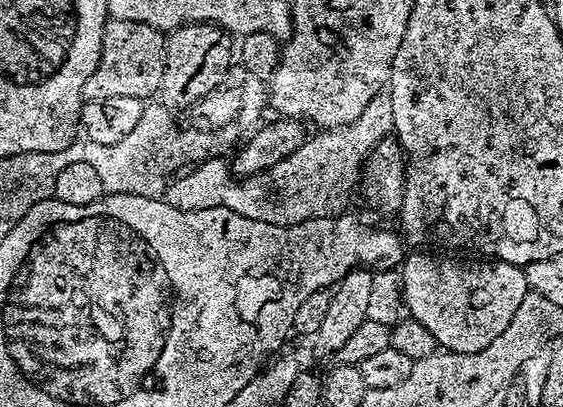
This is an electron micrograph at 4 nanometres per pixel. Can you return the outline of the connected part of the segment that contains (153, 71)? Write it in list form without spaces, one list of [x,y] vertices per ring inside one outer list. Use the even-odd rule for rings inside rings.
[[[110,18],[104,30],[102,60],[96,72],[82,89],[86,102],[116,100],[120,96],[132,96],[150,100],[161,91],[166,66],[167,35],[148,24],[132,20]]]

